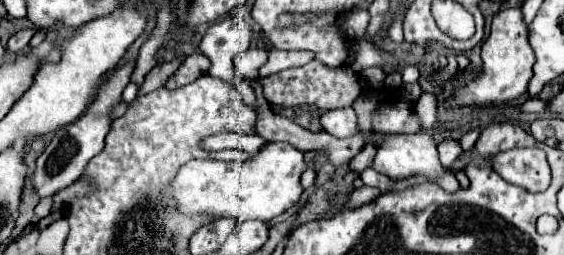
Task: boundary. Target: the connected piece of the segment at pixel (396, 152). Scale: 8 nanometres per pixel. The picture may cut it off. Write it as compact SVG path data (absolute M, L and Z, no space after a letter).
M376 133L364 135L364 141L376 145L378 153L374 157L372 169L376 169L378 173L384 173L392 179L406 179L406 177L412 177L412 175L424 175L428 179L434 179L446 191L456 191L460 187L458 179L440 165L438 151L436 151L436 141L434 141L432 135L428 135L428 133L410 133L410 135L406 135L406 133L402 133L402 135L388 133L388 135L382 135L380 139L374 139L374 135Z

